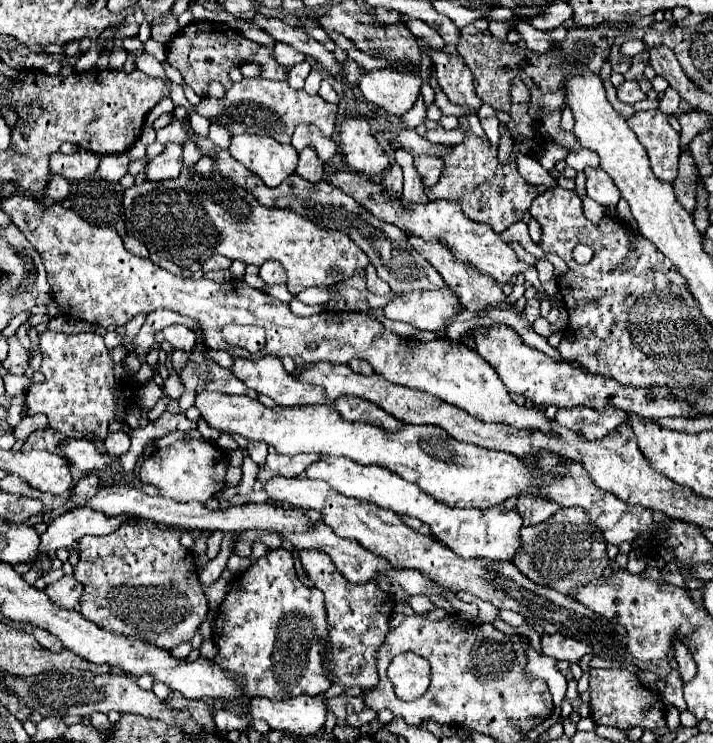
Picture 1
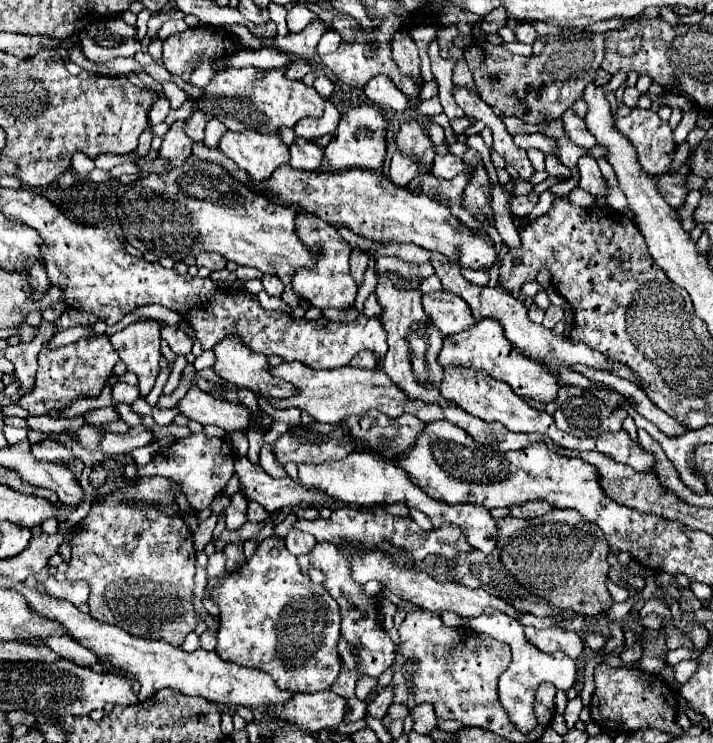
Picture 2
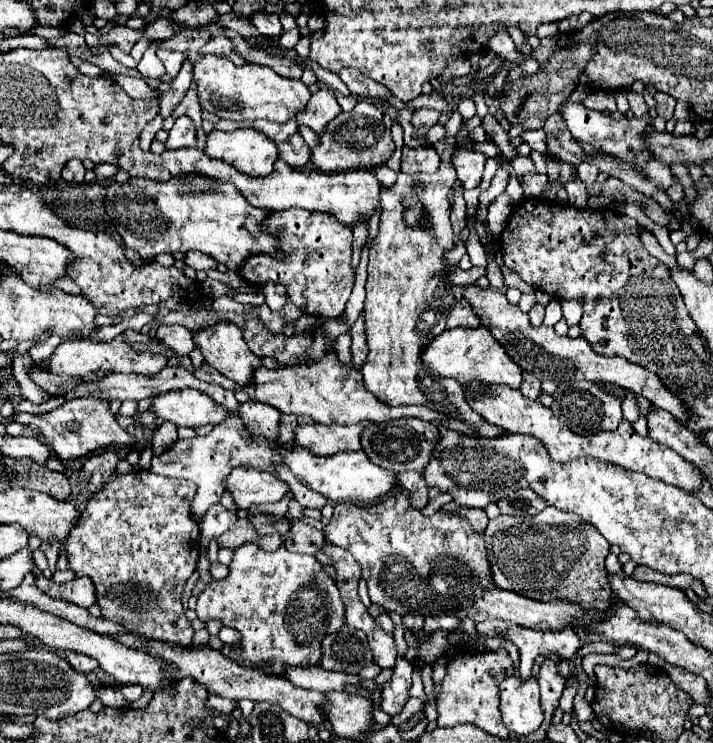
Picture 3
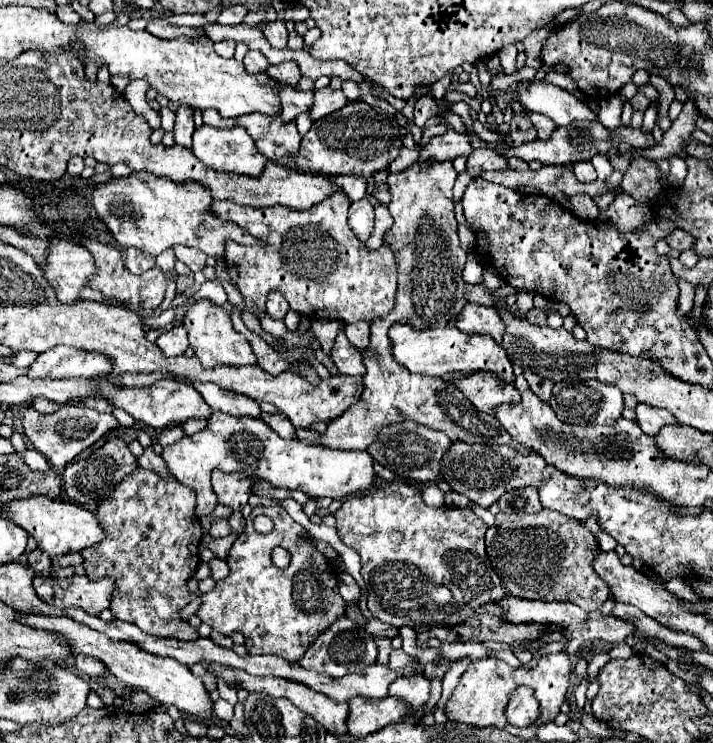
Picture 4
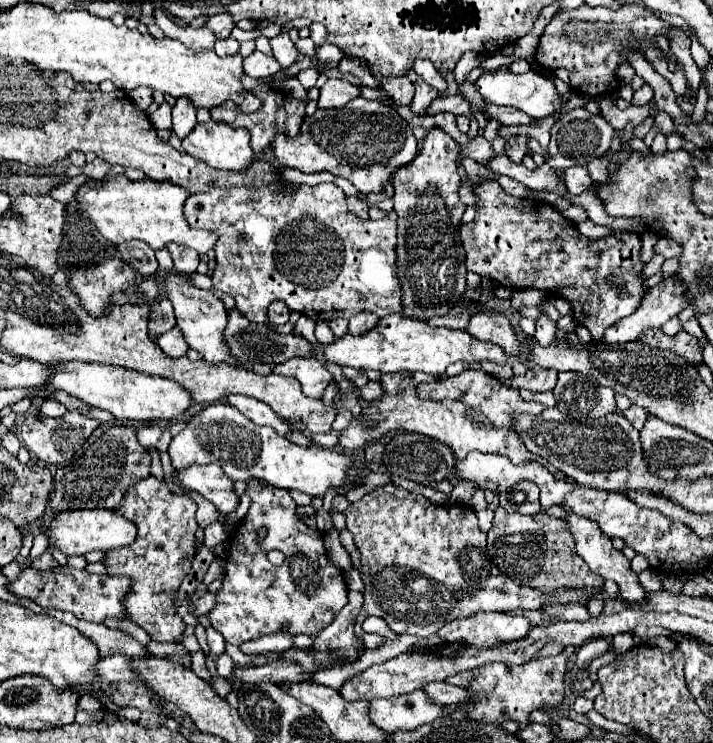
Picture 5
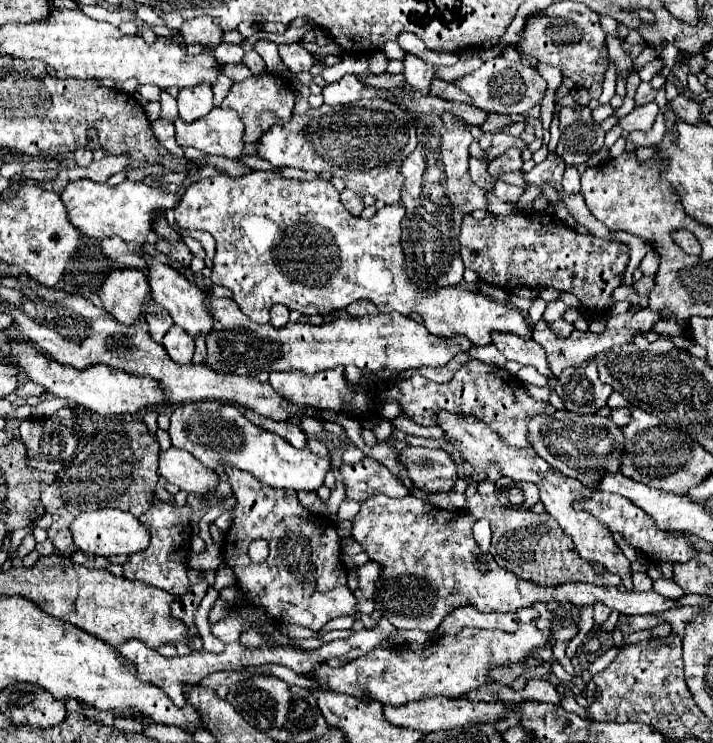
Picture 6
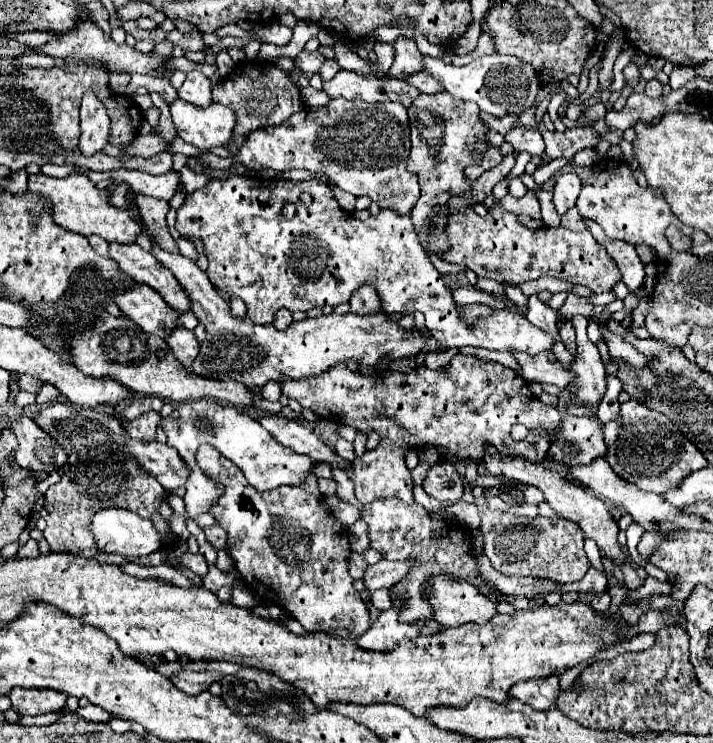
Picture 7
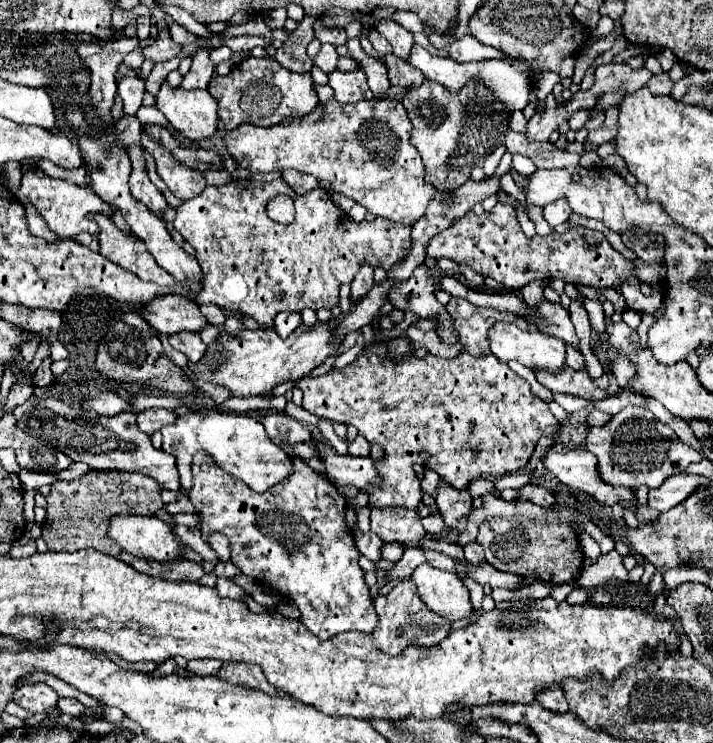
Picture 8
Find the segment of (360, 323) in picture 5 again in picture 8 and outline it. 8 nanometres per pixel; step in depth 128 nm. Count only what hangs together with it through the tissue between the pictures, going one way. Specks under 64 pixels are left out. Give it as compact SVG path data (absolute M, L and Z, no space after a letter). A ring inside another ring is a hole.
M360 264L360 270L358 270L358 274L354 276L354 280L352 280L352 292L350 292L350 298L352 300L360 300L370 288L372 288L372 284L374 284L374 276L372 276L372 268L370 268L370 264Z

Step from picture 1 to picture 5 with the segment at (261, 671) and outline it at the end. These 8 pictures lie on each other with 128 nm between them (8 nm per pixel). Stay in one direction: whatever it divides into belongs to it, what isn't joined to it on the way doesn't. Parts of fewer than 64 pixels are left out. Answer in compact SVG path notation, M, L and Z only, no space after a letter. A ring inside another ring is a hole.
M250 478L246 494L252 504L236 528L234 540L226 544L226 576L222 590L216 594L218 604L208 612L212 626L234 646L274 632L288 632L292 636L320 634L348 604L348 588L342 572L326 558L324 534L318 528L310 528L296 514L296 502L286 490ZM260 528L266 528L262 544L256 542ZM270 550L286 554L282 566L270 564L266 556Z

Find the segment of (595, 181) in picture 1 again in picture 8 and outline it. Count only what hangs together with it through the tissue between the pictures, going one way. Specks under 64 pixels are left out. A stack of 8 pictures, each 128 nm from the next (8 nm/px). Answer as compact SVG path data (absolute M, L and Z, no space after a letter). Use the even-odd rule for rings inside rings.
M556 200L548 206L544 206L544 218L552 228L566 222L570 218L570 214L572 214L572 210L568 208L568 204L564 204L564 200Z

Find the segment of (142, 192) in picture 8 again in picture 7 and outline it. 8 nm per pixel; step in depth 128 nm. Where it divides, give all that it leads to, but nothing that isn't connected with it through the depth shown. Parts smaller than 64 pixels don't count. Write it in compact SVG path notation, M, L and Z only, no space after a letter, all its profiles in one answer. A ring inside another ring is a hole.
M134 194L134 204L138 206L138 212L142 216L142 222L146 226L146 232L150 234L150 238L158 246L162 246L164 250L178 252L176 242L170 236L168 226L166 226L166 214L170 210L168 202L166 200L160 200L160 198L146 196L146 194Z

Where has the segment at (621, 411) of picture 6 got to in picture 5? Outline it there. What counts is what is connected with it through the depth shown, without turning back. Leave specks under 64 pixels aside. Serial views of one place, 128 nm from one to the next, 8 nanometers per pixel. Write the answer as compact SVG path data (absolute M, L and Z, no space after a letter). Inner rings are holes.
M630 406L630 408L626 408L624 412L622 412L622 416L636 428L636 430L640 430L642 428L642 424L644 424L644 420L646 420L646 412L644 412L644 408L640 408L640 406Z

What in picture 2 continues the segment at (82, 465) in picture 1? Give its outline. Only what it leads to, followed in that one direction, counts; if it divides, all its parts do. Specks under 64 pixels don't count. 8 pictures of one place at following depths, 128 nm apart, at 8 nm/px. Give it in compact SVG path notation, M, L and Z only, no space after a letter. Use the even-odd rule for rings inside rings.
M42 440L38 444L32 444L32 456L40 462L54 462L54 460L66 462L74 458L74 454L62 442L56 440Z

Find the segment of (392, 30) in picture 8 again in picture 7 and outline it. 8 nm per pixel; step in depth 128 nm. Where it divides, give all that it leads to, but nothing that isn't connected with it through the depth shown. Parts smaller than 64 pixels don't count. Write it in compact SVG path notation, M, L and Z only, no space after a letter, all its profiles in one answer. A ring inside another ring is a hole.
M398 36L396 42L392 42L392 46L394 46L394 64L388 72L390 78L402 79L402 76L408 76L408 74L422 70L422 66L420 66L422 54L416 48L414 38Z

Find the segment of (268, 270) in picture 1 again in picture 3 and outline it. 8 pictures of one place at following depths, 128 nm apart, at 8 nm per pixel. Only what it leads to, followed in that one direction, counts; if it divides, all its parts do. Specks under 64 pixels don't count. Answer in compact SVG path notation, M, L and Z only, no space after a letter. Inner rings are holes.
M270 282L270 284L266 284L266 286L262 288L262 292L264 292L264 296L266 296L266 304L268 304L268 308L270 308L272 312L282 310L284 304L288 302L286 288L280 286L280 284L272 284L272 282Z

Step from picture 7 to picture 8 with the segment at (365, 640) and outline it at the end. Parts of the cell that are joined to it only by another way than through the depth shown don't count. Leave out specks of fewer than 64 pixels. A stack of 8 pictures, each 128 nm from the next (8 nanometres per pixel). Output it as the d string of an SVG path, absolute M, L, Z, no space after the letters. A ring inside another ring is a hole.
M406 580L402 584L398 584L390 594L382 596L378 594L374 600L376 612L380 616L378 626L374 628L372 636L376 640L376 644L388 652L390 656L400 654L406 646L424 646L430 648L436 642L444 640L450 632L450 620L444 620L442 614L428 610L428 606L420 600L418 592L416 592L416 584L412 584L412 580Z

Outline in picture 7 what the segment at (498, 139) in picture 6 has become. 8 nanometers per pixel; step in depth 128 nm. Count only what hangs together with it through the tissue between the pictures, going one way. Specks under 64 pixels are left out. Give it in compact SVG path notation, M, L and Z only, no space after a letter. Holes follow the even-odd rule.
M516 126L506 134L506 140L514 146L518 152L528 152L532 158L538 158L540 152L544 152L544 140L542 134L536 128L526 130L524 126Z

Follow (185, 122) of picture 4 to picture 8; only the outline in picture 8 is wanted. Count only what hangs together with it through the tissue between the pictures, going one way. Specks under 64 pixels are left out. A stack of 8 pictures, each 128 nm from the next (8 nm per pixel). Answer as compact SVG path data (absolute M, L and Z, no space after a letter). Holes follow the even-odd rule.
M200 50L192 56L192 66L190 72L182 80L182 88L192 90L192 88L206 88L208 82L214 76L214 64L210 60L210 50Z

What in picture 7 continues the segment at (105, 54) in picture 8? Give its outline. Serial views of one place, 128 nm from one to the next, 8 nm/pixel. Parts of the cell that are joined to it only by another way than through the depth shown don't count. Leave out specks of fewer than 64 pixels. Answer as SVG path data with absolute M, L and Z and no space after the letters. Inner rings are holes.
M88 90L82 98L80 106L80 150L84 156L92 156L100 152L108 144L110 134L110 116L102 100Z

